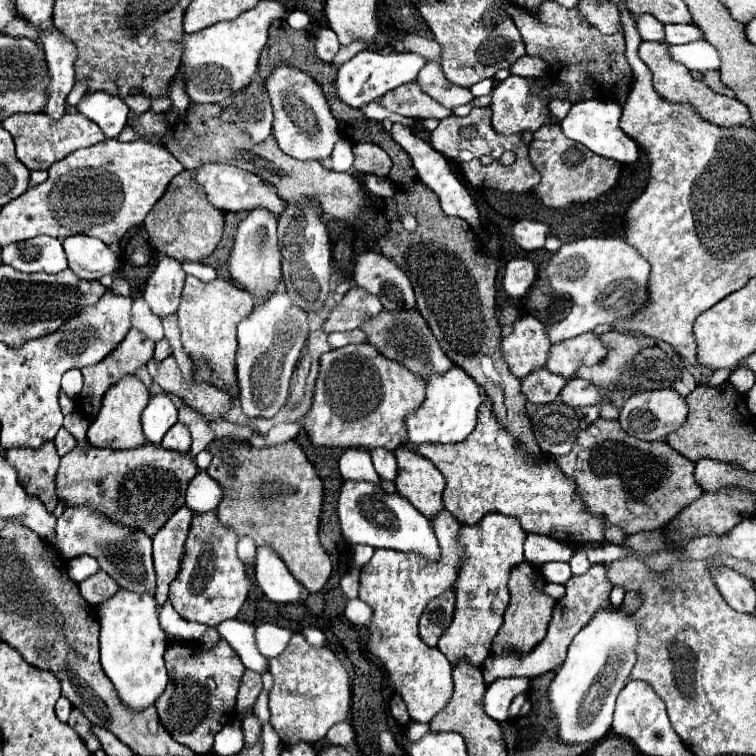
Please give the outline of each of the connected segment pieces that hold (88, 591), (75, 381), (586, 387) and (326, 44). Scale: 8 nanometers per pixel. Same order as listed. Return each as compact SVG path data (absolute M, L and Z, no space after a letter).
M100 570L100 572L96 572L94 576L86 578L86 580L80 582L78 586L80 586L82 598L84 598L90 606L96 606L96 604L108 600L110 596L114 596L114 594L120 590L120 586L118 586L104 570Z
M68 370L64 374L64 392L68 398L76 400L82 390L82 372L80 370Z
M572 378L560 392L560 402L562 404L568 404L572 408L582 408L582 406L592 406L592 404L598 404L602 400L602 392L588 384L586 380L580 380L580 378Z
M322 28L316 36L316 56L322 60L322 62L328 62L332 64L334 56L338 54L340 50L340 42L338 42L338 36L330 30L330 28Z

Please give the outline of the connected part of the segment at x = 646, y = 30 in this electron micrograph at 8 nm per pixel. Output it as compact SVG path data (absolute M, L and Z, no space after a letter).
M654 16L636 18L636 26L642 40L664 40L664 24L660 24Z

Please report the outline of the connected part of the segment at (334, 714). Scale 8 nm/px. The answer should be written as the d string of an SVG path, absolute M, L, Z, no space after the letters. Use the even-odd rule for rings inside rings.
M296 632L286 650L270 660L268 670L274 676L270 690L270 724L280 736L282 746L294 746L298 742L314 744L322 740L334 724L346 720L350 710L350 678L330 648L316 648Z

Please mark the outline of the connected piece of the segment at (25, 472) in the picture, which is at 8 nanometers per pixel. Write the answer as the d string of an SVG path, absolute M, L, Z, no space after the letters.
M46 442L40 448L12 448L4 456L18 470L24 490L38 496L48 512L54 512L58 502L56 472L60 464L54 442Z

